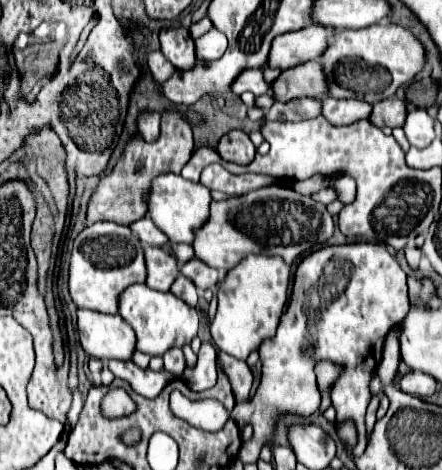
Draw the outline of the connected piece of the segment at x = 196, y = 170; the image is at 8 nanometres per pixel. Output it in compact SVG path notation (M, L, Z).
M199 147L199 149L193 151L193 155L191 155L187 167L183 167L181 175L187 177L187 179L191 179L191 181L197 181L201 169L207 167L207 163L223 163L223 161L219 159L219 155L217 155L213 149L209 149L209 147Z

